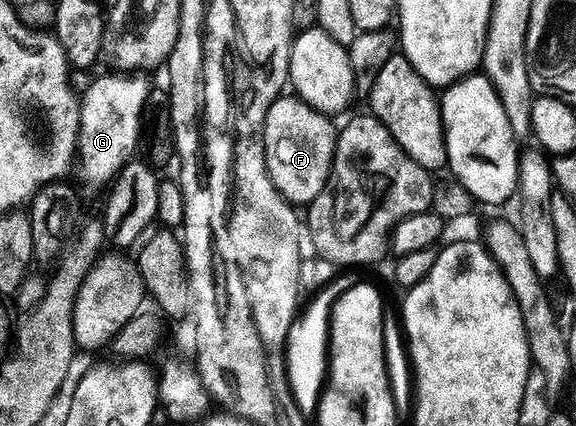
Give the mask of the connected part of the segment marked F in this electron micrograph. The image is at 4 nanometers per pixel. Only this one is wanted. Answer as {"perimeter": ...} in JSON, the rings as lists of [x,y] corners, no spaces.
{"perimeter":[[[283,94],[272,102],[262,127],[266,169],[276,190],[295,206],[309,205],[320,194],[334,163],[336,124],[325,112],[318,112],[296,94]]]}

